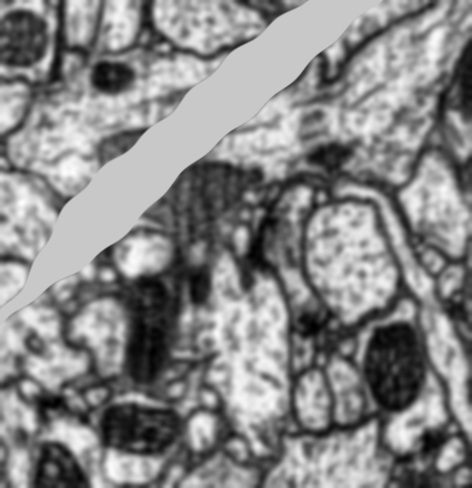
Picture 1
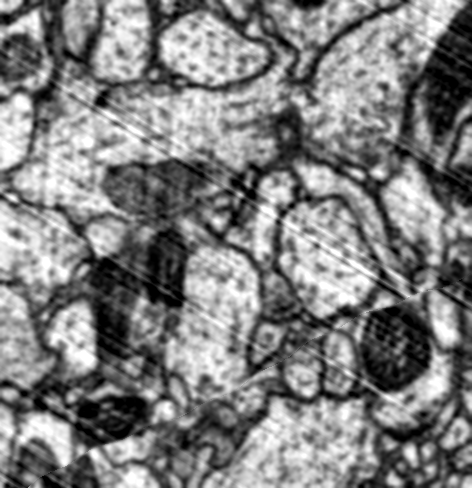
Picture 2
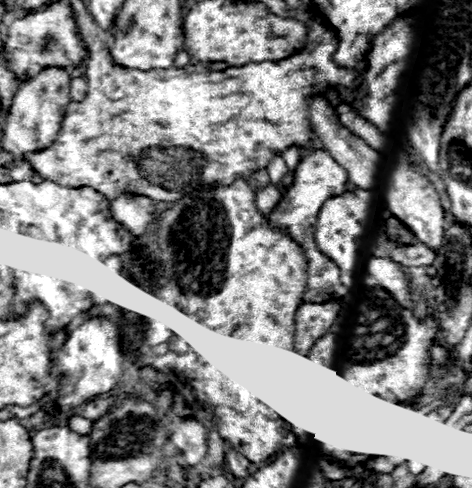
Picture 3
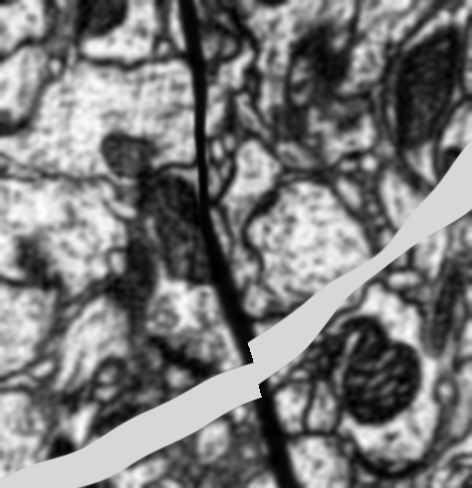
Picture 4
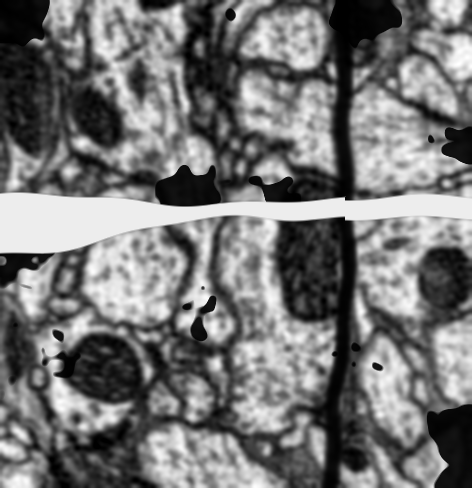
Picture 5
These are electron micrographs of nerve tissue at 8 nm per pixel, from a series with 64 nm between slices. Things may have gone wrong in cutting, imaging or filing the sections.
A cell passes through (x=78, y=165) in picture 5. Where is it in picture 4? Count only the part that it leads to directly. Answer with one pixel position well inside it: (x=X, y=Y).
(x=370, y=164)

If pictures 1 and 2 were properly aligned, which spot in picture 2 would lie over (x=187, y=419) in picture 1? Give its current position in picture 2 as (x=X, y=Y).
(x=153, y=402)

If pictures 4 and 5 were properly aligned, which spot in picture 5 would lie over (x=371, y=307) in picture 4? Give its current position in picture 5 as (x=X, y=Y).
(x=87, y=324)

